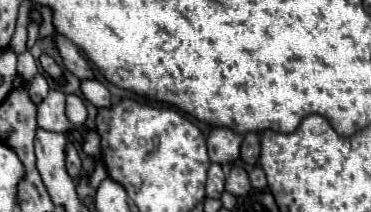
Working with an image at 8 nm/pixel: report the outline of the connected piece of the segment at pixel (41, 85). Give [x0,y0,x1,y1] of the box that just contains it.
[27,75,49,105]

